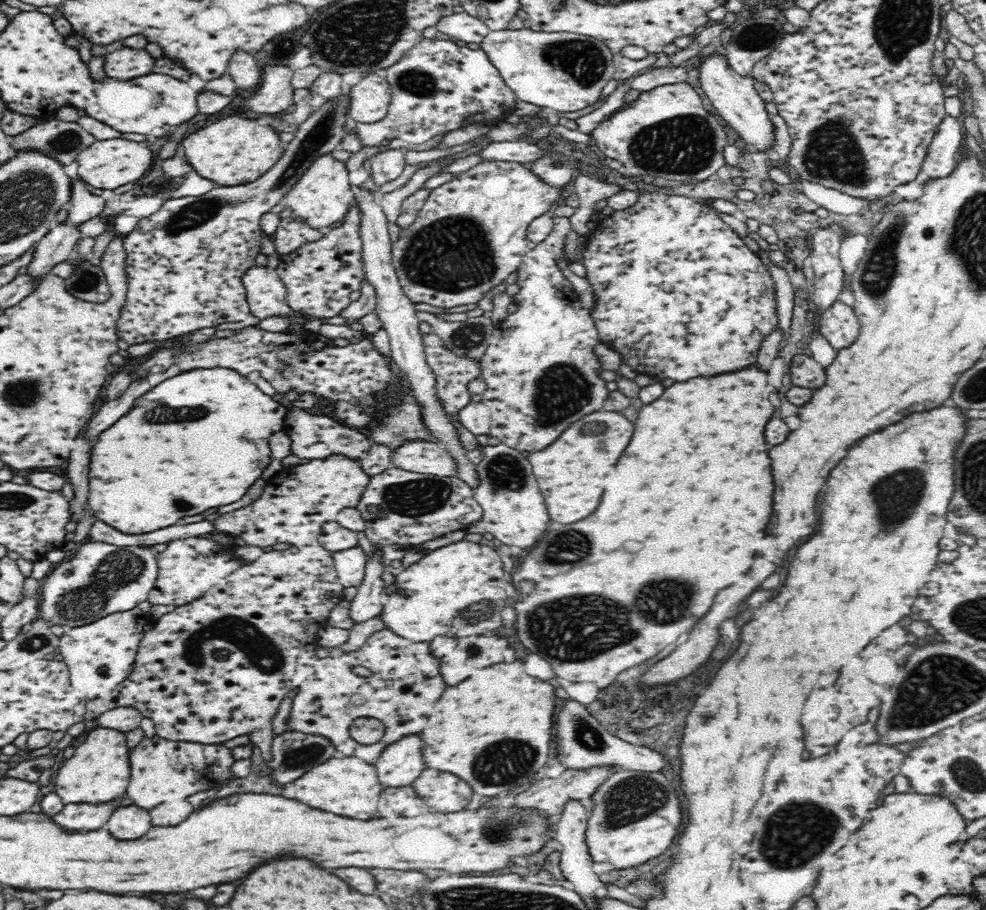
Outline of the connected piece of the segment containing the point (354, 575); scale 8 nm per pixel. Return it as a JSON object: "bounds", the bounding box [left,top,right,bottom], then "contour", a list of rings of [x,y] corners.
{"bounds":[333,545,367,588],"contour":[[[358,545],[354,548],[334,551],[333,555],[338,583],[344,588],[360,586],[365,575],[365,564],[367,563],[364,550]]]}

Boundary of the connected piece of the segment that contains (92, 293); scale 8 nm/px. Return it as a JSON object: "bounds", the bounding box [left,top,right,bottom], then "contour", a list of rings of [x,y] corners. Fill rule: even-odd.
{"bounds":[64,255,111,302],"contour":[[[82,255],[81,257],[86,258],[86,261],[78,262],[74,266],[74,275],[71,278],[64,279],[66,291],[68,291],[77,300],[86,302],[106,302],[111,296],[110,288],[107,284],[105,272],[101,268],[101,265],[92,265],[88,261],[88,257]]]}

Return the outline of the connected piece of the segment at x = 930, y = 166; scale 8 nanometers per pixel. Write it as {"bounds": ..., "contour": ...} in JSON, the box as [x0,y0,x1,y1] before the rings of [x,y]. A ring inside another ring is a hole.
{"bounds":[921,115,964,179],"contour":[[[946,115],[928,145],[921,171],[928,174],[930,179],[950,176],[956,168],[956,159],[962,144],[964,144],[962,124],[956,117]]]}

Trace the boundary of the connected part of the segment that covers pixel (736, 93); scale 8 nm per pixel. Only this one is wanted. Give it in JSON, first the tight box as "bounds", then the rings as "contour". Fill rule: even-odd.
{"bounds":[698,49,775,152],"contour":[[[720,49],[707,57],[698,58],[701,63],[699,64],[699,81],[701,82],[704,94],[710,99],[712,106],[716,109],[718,115],[721,115],[725,120],[728,128],[735,131],[739,138],[742,139],[744,144],[752,145],[756,152],[772,151],[775,144],[774,131],[770,116],[766,111],[765,100],[757,93],[756,87],[752,83],[751,77],[743,77],[738,75],[736,71],[730,68],[726,57]]]}

